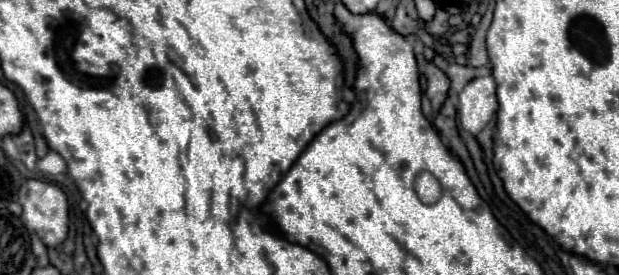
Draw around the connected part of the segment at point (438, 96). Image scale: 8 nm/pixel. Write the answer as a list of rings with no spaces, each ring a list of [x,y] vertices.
[[[416,55],[416,57],[418,57],[420,73],[424,73],[426,79],[428,79],[426,95],[428,95],[428,99],[430,99],[430,103],[432,103],[432,109],[438,111],[440,105],[444,103],[444,99],[446,99],[450,81],[448,81],[448,77],[446,77],[434,63],[428,63],[428,61],[424,59],[424,55]]]

